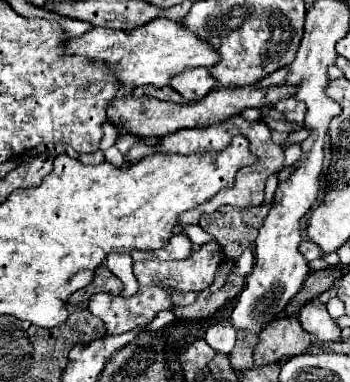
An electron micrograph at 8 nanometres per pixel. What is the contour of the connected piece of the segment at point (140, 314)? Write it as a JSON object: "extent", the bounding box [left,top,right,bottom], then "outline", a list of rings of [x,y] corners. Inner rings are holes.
{"extent":[90,241,224,335],"outline":[[[208,241],[203,244],[198,251],[193,252],[188,259],[180,261],[162,262],[155,260],[144,260],[134,262],[134,277],[138,279],[138,293],[128,297],[128,299],[120,299],[120,297],[110,297],[108,293],[96,293],[90,299],[90,313],[100,317],[104,321],[106,327],[106,335],[122,335],[128,333],[136,327],[144,327],[146,323],[150,323],[156,313],[164,311],[164,309],[174,309],[176,305],[172,303],[172,293],[176,291],[204,291],[212,285],[214,275],[218,271],[218,265],[224,259],[224,251],[218,245],[218,241]],[[162,285],[168,285],[168,289],[164,289]]]}

